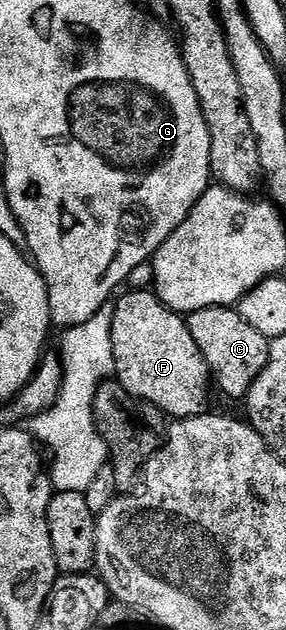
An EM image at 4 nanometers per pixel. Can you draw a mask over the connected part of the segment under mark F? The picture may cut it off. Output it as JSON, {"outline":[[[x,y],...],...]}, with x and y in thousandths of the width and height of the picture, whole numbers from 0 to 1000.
{"outline":[[[497,459],[472,465],[430,463],[395,479],[392,557],[406,603],[434,614],[434,621],[490,637],[531,640],[584,663],[692,662],[724,654],[731,644],[720,641],[734,637],[734,617],[741,624],[734,584],[713,576],[713,563],[699,563],[699,551],[685,551],[685,538],[671,538],[671,525],[657,525],[650,503],[580,486],[549,463],[521,463],[507,465]]]}

